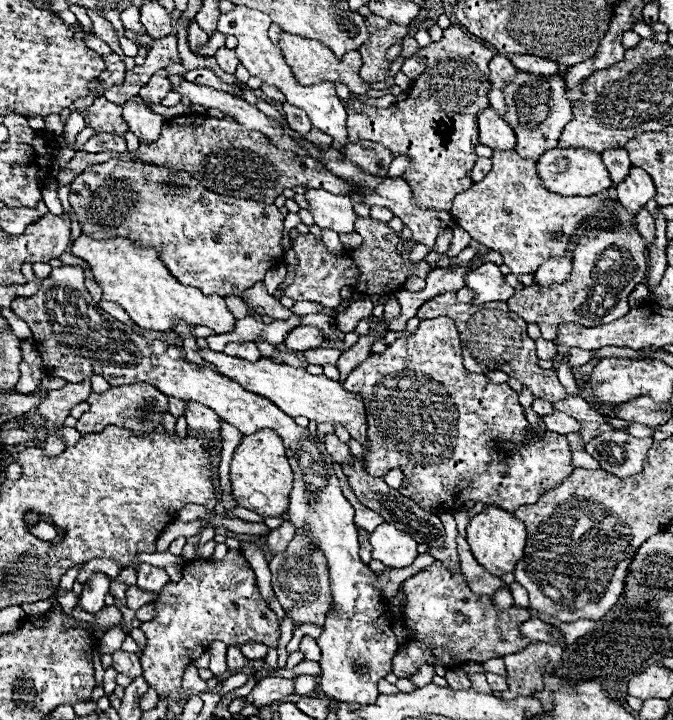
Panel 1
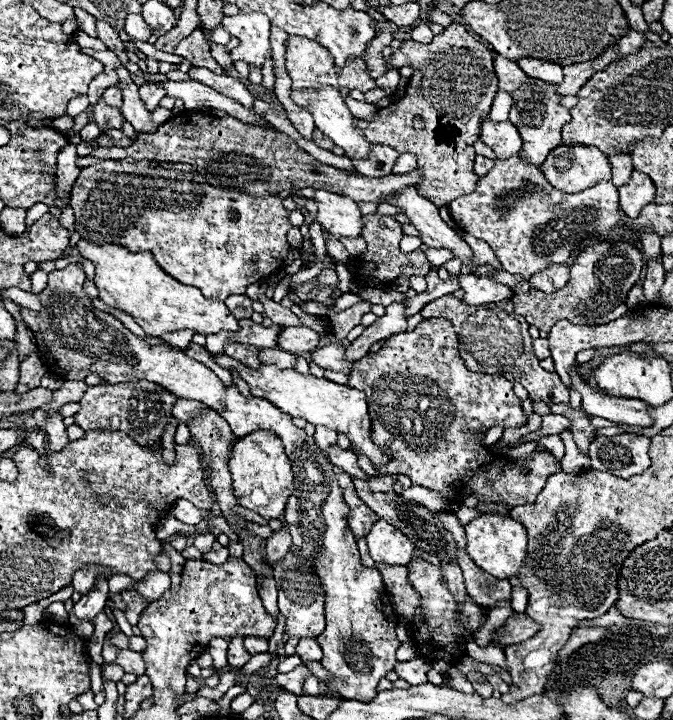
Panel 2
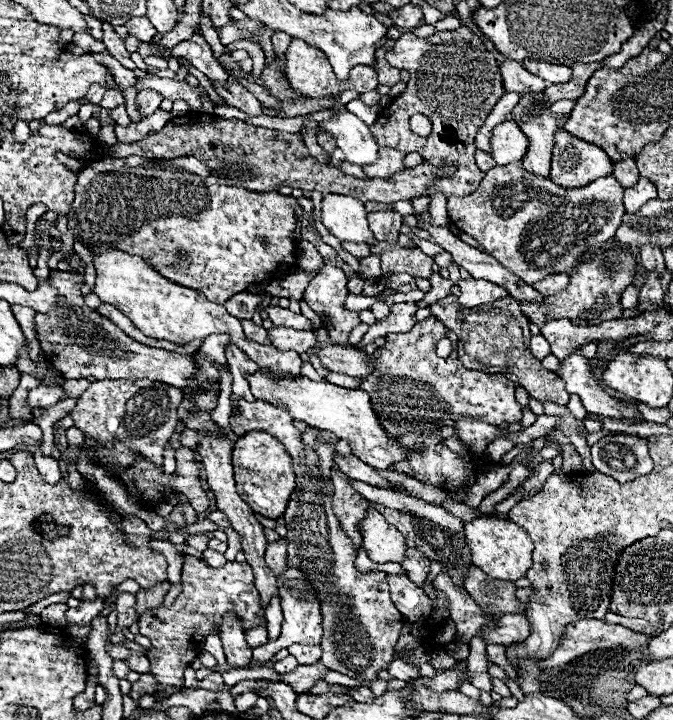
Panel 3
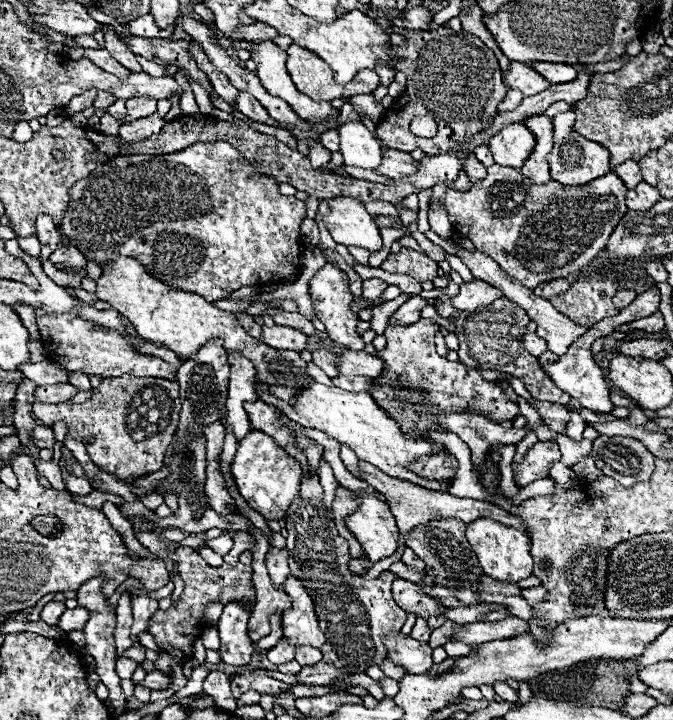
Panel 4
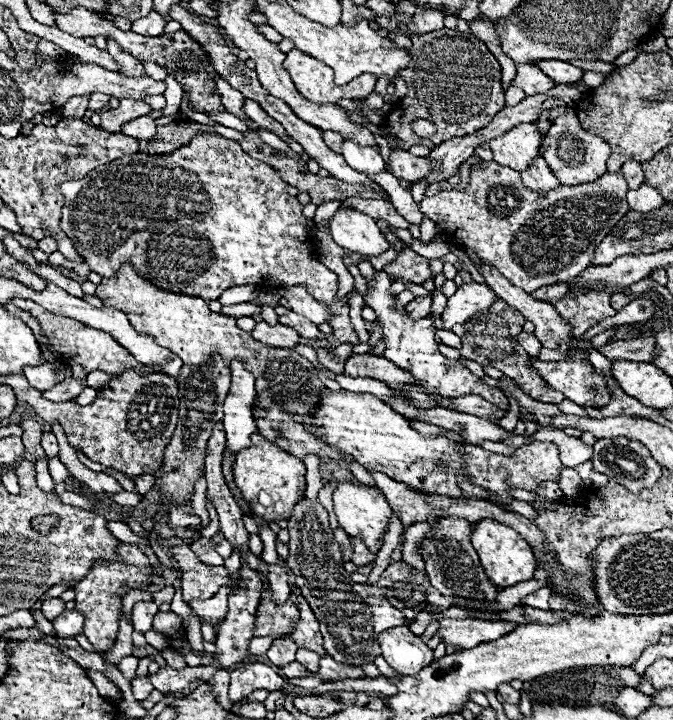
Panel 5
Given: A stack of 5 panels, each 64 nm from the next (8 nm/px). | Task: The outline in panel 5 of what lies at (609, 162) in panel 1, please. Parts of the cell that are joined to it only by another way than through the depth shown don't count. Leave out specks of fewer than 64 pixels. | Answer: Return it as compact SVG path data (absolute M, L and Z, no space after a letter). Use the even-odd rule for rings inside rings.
M634 160L624 162L624 164L622 164L622 168L620 168L620 172L624 174L624 178L626 178L626 182L628 182L628 186L630 186L632 190L640 188L640 184L644 182L642 168L640 168L640 164L638 164L638 162L634 162Z

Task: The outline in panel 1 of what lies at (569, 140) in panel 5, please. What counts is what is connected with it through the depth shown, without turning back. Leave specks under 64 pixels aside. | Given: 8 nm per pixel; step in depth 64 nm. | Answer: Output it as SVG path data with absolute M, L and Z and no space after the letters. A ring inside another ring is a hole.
M578 148L548 150L536 162L536 172L538 172L540 180L544 180L544 186L550 192L556 192L560 196L590 196L590 194L602 192L612 186L612 180L608 176L608 170L606 170L600 154L590 152L590 150L578 150Z

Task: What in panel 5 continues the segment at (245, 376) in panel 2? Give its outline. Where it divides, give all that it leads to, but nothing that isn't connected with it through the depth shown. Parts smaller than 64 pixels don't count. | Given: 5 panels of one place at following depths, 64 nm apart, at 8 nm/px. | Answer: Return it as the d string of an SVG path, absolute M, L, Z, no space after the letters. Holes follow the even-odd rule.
M324 388L320 394L320 404L316 404L310 420L304 416L294 416L296 422L322 428L324 442L350 452L364 468L384 472L390 478L404 482L412 488L420 488L434 494L444 494L452 498L472 498L464 496L456 484L456 476L460 468L466 468L466 476L472 484L478 484L504 500L514 500L508 494L508 484L522 490L532 490L544 480L556 480L562 468L558 458L558 448L554 442L532 442L528 446L520 446L512 458L502 454L486 452L472 444L462 444L460 448L448 438L426 438L408 426L408 420L396 414L390 406L370 394L354 394L354 392L334 392ZM438 462L446 468L440 470Z

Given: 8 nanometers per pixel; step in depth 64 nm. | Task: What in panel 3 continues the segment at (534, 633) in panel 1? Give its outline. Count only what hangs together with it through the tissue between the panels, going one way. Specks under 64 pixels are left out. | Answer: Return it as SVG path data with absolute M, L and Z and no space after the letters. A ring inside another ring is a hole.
M504 614L498 628L484 634L488 644L514 644L524 642L532 634L524 614Z

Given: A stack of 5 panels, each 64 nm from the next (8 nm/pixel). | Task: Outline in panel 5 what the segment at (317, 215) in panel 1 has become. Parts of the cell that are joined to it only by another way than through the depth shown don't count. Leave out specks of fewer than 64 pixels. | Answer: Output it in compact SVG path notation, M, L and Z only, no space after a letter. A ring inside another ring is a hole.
M340 206L336 210L336 214L330 218L330 234L338 246L360 252L368 258L390 248L390 242L376 226L376 220L354 208Z

